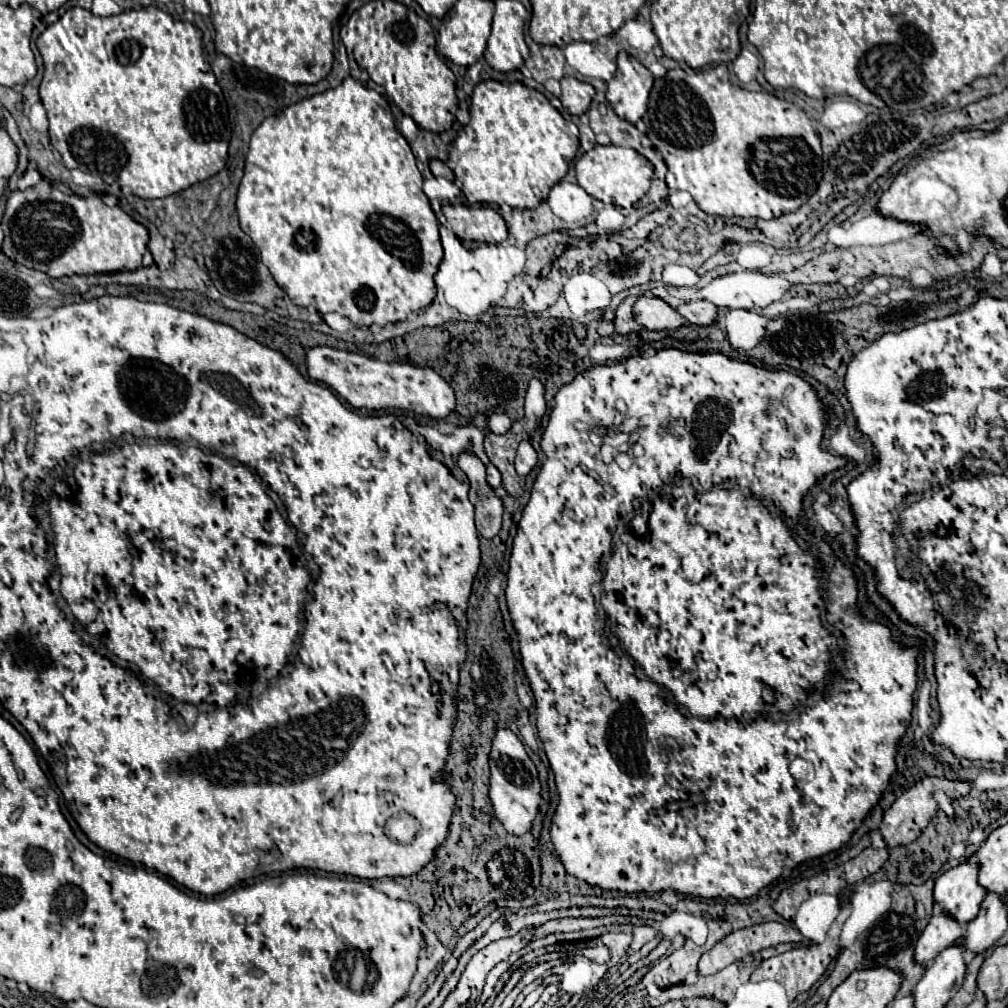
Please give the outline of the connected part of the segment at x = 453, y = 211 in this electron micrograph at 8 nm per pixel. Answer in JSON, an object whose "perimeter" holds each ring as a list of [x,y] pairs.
{"perimeter":[[[445,205],[443,215],[459,239],[501,243],[507,239],[503,217],[485,205]]]}

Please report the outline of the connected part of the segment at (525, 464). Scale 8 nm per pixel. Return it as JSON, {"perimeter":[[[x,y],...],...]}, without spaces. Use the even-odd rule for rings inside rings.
{"perimeter":[[[521,441],[519,449],[517,449],[517,455],[515,455],[515,471],[519,475],[527,475],[535,465],[537,465],[535,449],[531,447],[529,441]]]}

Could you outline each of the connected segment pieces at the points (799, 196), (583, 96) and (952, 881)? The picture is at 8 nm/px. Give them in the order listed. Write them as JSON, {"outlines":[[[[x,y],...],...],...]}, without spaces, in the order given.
{"outlines":[[[[725,65],[699,73],[687,73],[677,67],[667,71],[665,77],[655,79],[649,111],[643,121],[649,127],[647,137],[663,153],[669,167],[667,185],[689,191],[699,209],[709,215],[773,219],[799,209],[821,181],[821,141],[805,111],[767,91],[745,91],[729,83]]],[[[563,77],[561,79],[561,95],[559,101],[563,103],[563,107],[571,113],[571,115],[581,115],[589,109],[591,99],[595,95],[595,89],[585,83],[579,81],[575,77]]],[[[967,859],[965,863],[951,867],[935,881],[935,903],[955,915],[959,923],[969,923],[979,913],[979,907],[987,895],[985,887],[979,885],[979,863]]]]}

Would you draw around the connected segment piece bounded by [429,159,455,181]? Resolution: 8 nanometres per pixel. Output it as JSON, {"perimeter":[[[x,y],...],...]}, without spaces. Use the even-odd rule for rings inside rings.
{"perimeter":[[[433,159],[433,161],[429,163],[429,167],[431,167],[433,175],[437,177],[445,177],[445,179],[449,179],[449,181],[453,181],[455,178],[453,171],[451,171],[451,167],[445,165],[445,163],[439,161],[439,159]]]}

